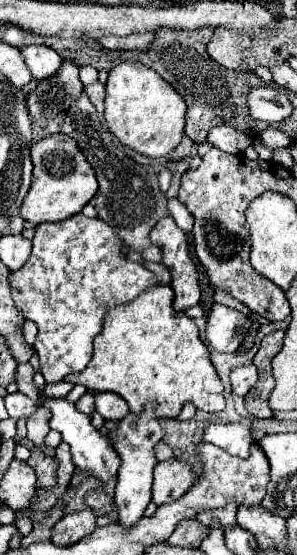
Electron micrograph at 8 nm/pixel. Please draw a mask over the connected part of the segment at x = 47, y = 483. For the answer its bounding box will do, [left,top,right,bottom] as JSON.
[27,443,59,489]

